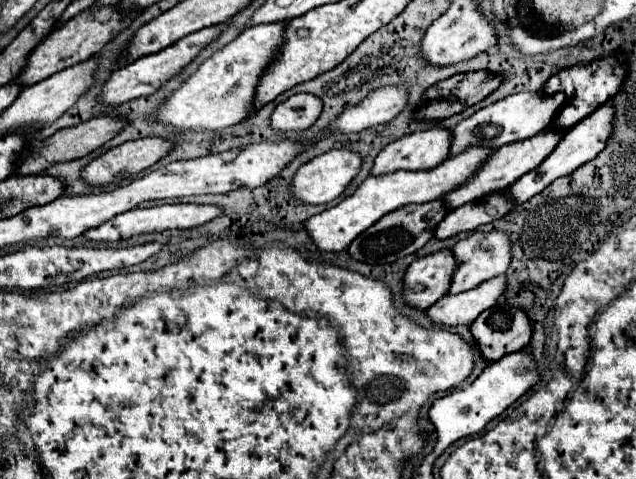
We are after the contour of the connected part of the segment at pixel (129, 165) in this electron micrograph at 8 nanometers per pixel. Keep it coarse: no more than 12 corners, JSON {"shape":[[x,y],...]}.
{"shape":[[156,135],[126,141],[82,171],[92,185],[142,173],[176,143]]}

